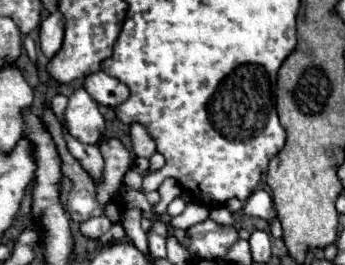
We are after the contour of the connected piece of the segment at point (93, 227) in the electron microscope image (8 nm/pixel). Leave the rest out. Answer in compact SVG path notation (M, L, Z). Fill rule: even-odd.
M96 216L96 218L90 218L82 224L82 234L86 234L88 238L98 238L100 234L104 234L106 230L110 230L112 222L106 218L106 216Z

